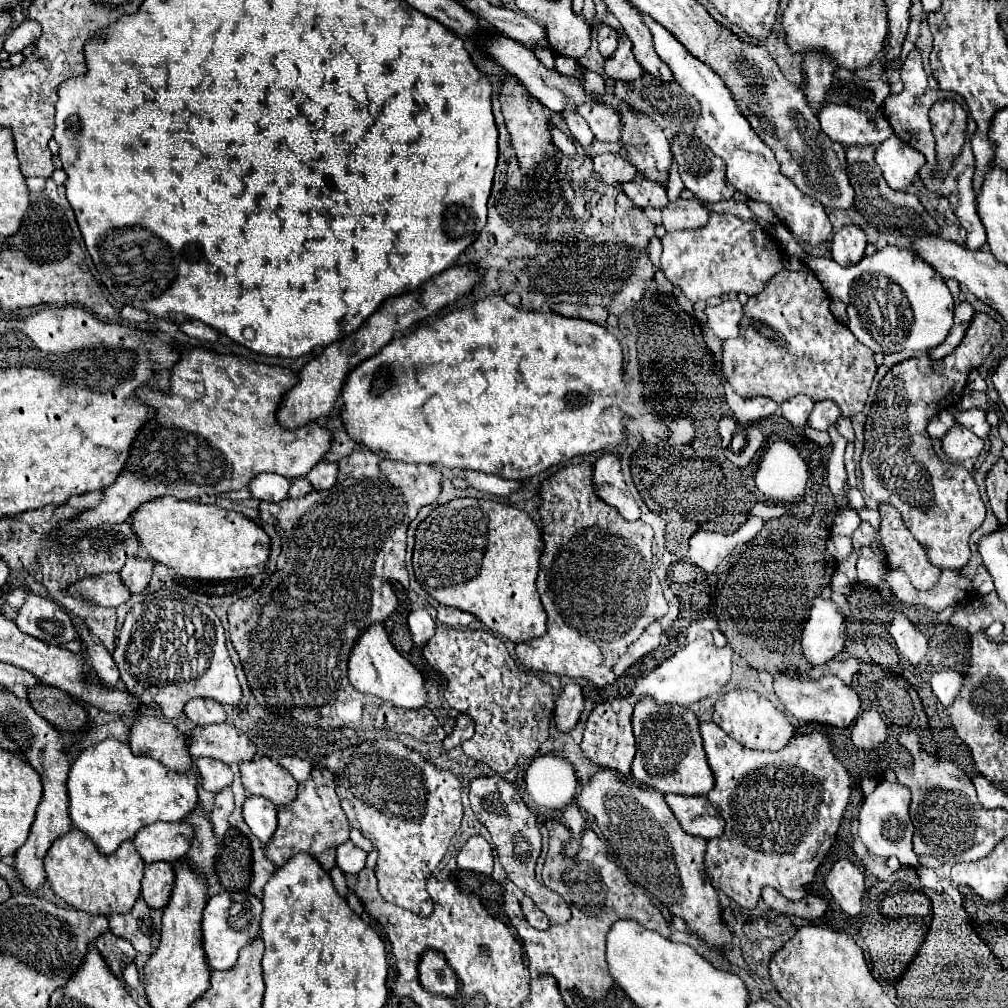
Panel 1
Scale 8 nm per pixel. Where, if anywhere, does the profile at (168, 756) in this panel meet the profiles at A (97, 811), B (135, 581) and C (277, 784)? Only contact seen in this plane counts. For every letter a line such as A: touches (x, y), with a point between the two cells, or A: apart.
A: touches (156, 760)
B: apart
C: apart

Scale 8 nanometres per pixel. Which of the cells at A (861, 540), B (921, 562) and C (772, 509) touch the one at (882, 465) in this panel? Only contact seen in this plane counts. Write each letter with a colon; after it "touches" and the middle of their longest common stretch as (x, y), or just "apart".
A: apart
B: touches (912, 534)
C: apart

